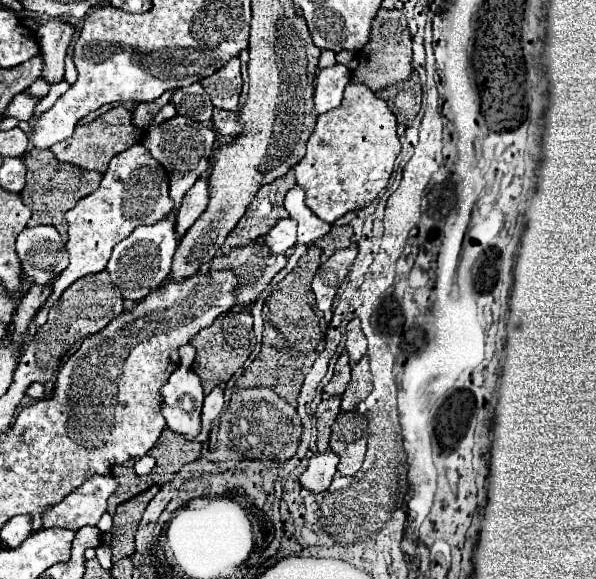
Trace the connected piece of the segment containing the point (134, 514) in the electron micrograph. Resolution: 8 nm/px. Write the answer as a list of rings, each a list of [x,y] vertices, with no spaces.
[[[152,485],[144,493],[132,497],[126,503],[120,503],[114,513],[112,529],[102,533],[102,545],[112,549],[112,561],[116,563],[122,557],[128,557],[134,553],[134,533],[138,527],[138,521],[150,503],[150,499],[158,493],[158,485]]]

